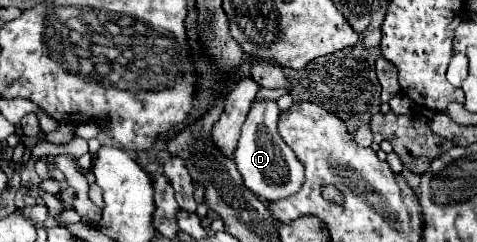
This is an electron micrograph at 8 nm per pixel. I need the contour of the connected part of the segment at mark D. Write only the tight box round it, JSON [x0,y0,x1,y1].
[235,102,305,202]

